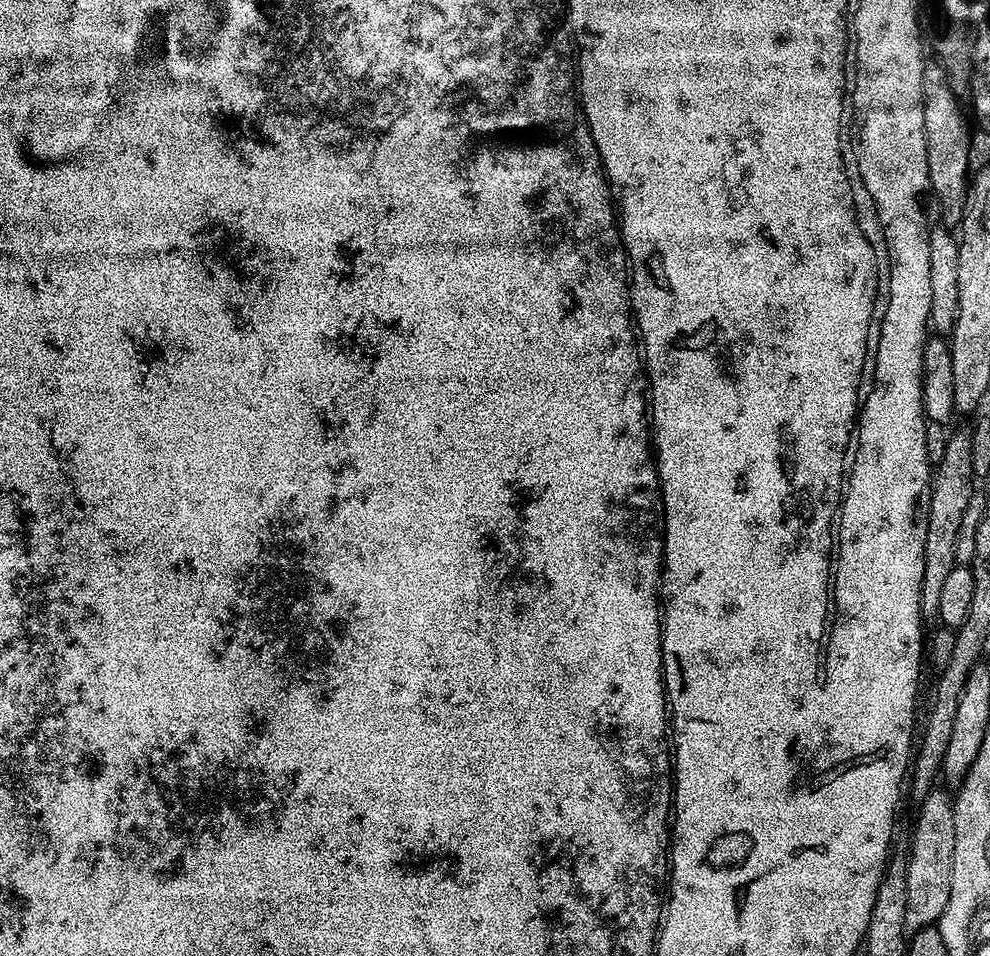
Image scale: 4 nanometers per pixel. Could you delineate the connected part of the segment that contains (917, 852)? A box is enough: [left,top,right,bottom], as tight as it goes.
[905,786,954,933]

